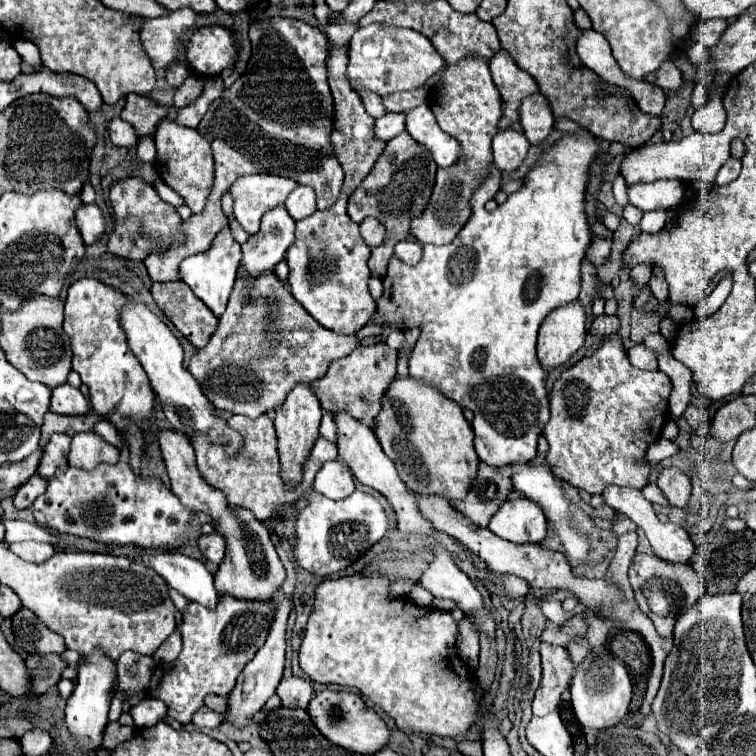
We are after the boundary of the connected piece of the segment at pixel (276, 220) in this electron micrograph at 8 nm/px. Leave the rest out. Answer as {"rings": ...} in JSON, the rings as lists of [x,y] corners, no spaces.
{"rings":[[[275,206],[263,216],[259,232],[243,244],[241,266],[245,266],[247,274],[251,276],[273,270],[277,262],[285,256],[293,240],[295,220],[287,214],[283,206]]]}

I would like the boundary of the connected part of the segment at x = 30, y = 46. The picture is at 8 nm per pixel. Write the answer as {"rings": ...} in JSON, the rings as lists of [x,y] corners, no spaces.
{"rings":[[[17,40],[15,44],[15,50],[19,52],[19,56],[29,64],[29,66],[33,66],[33,68],[39,68],[39,64],[41,64],[41,58],[39,58],[39,50],[37,50],[37,46],[33,44],[33,42],[23,42],[23,40]]]}

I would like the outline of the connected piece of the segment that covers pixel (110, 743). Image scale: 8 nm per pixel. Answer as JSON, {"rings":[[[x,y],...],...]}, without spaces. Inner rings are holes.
{"rings":[[[109,722],[105,732],[103,732],[103,746],[107,750],[113,750],[115,746],[119,746],[121,742],[127,742],[131,740],[135,728],[133,726],[123,726],[119,722]]]}

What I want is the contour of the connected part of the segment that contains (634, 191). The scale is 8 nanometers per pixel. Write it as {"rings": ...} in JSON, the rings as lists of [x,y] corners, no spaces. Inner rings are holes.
{"rings":[[[657,180],[651,184],[627,184],[629,204],[643,212],[671,208],[683,200],[685,184],[679,180]]]}

